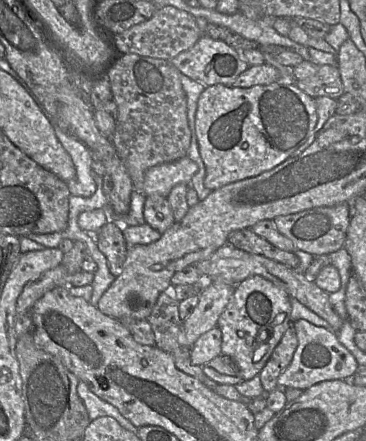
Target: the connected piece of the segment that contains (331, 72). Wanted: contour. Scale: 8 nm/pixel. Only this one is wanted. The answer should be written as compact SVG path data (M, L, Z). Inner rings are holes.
M319 66L318 71L313 76L296 81L295 84L314 99L329 97L337 100L345 93L337 66Z

